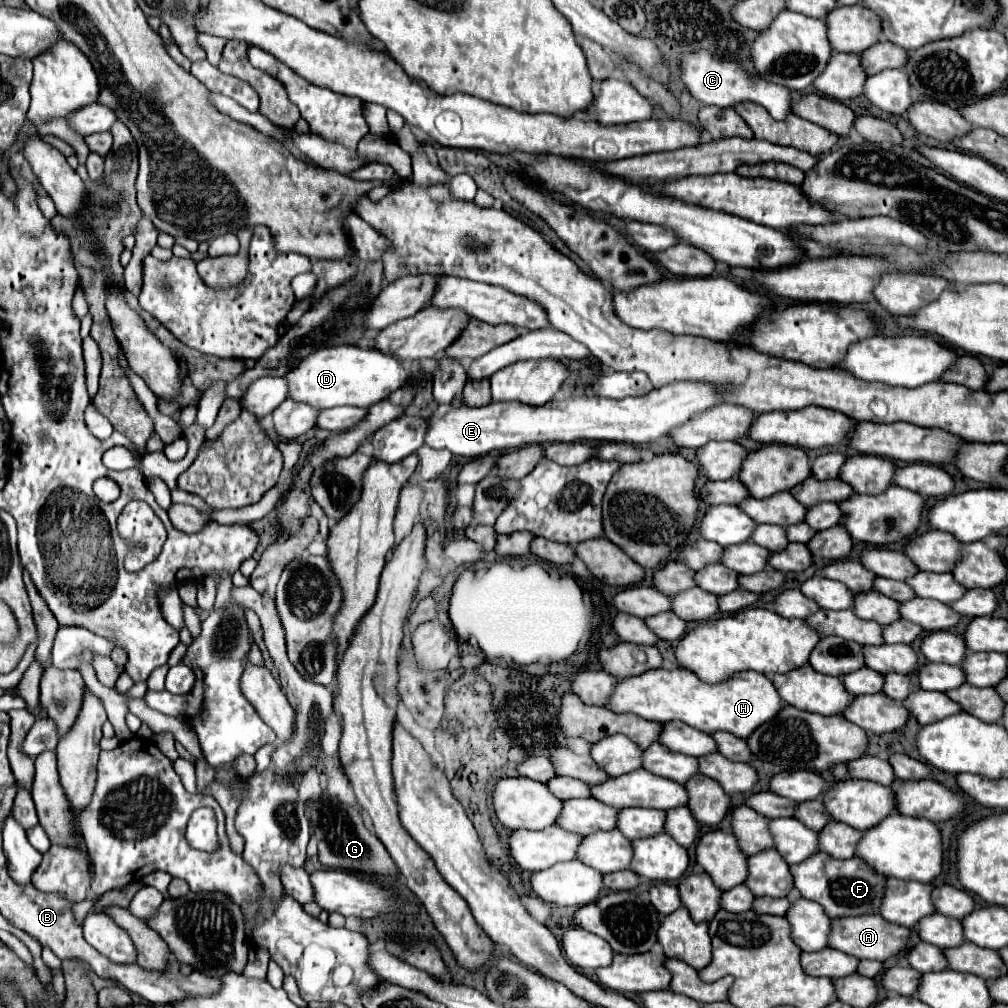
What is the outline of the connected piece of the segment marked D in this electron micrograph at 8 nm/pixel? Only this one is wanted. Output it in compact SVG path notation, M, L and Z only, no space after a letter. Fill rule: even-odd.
M342 344L332 348L318 348L316 352L302 358L300 366L292 368L284 378L288 382L288 398L294 402L302 402L318 410L334 406L368 408L370 404L376 404L376 400L384 400L390 392L404 386L408 372L398 358L386 356L378 350L364 350L352 344Z

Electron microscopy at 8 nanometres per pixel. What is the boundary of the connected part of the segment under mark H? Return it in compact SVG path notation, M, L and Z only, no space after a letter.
M660 668L618 682L618 688L614 688L614 696L610 696L610 708L614 712L636 714L644 720L656 720L662 724L680 720L708 734L722 730L740 738L748 738L766 720L778 716L778 712L784 708L784 702L772 678L752 670L740 672L740 676L732 676L722 684L708 684L686 668Z

